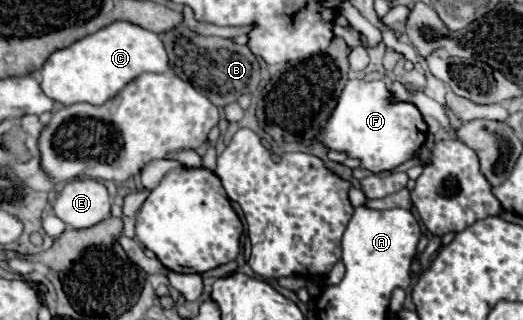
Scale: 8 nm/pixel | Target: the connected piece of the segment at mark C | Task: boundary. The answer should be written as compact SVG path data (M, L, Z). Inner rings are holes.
M112 22L110 26L98 30L96 34L90 34L72 46L54 52L44 68L42 74L42 90L56 102L70 106L78 102L88 104L104 104L120 88L124 88L128 82L136 80L136 76L144 72L170 72L168 54L164 50L164 44L158 34L144 30L130 22Z

